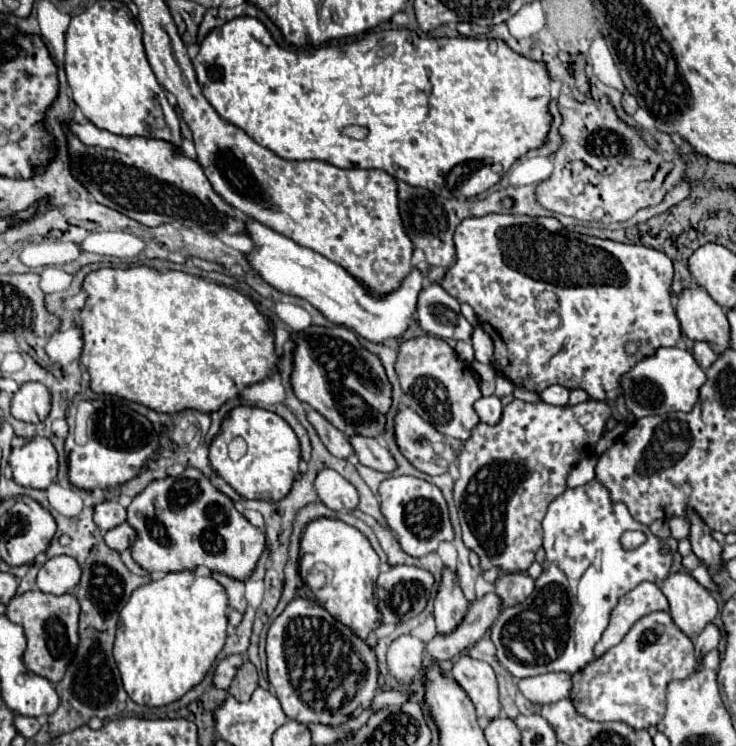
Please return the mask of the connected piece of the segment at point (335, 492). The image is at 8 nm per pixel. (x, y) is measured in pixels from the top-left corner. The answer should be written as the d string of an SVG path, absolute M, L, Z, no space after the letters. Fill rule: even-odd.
M334 469L318 471L314 479L318 499L332 511L352 511L358 507L358 491Z

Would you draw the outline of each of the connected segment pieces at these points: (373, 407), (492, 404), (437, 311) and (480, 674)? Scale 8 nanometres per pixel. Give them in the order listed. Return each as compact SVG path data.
M310 325L308 329L294 333L292 359L294 359L294 367L292 367L290 383L300 401L308 403L312 409L322 413L344 435L364 433L370 437L378 437L382 433L384 415L390 409L390 383L386 379L380 359L376 355L372 355L370 351L366 351L350 329L338 327L338 325L334 325L334 327Z
M490 395L490 397L480 397L474 403L474 411L480 417L480 421L494 425L496 421L500 421L500 413L502 413L502 403L498 397Z
M430 283L420 291L414 317L430 335L454 341L470 341L472 325L462 317L460 303L438 283Z
M462 655L452 667L452 677L476 705L476 713L482 723L500 715L496 675L486 661Z

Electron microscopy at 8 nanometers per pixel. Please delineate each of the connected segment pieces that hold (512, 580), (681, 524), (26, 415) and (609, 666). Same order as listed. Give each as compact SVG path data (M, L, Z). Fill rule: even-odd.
M500 573L494 591L502 601L502 607L522 603L534 591L534 579L526 573Z
M672 515L672 517L668 519L668 523L670 523L672 537L676 537L676 541L680 541L680 539L688 539L688 523L686 523L682 517Z
M24 383L12 397L12 415L26 423L40 423L50 413L50 393L42 383Z
M654 611L644 615L640 621L636 621L616 647L608 649L602 657L594 659L574 675L574 687L570 697L576 711L592 721L624 721L634 729L648 729L650 725L658 725L666 713L668 681L688 677L688 673L692 673L694 667L696 667L696 657L694 657L692 639L678 629L670 613Z

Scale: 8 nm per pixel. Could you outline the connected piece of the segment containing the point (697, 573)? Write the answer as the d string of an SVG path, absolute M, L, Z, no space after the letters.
M704 565L696 567L696 569L692 571L692 577L696 577L696 581L698 581L700 585L704 585L708 591L720 591L720 587L714 583L714 579L712 579L710 571L708 571Z

